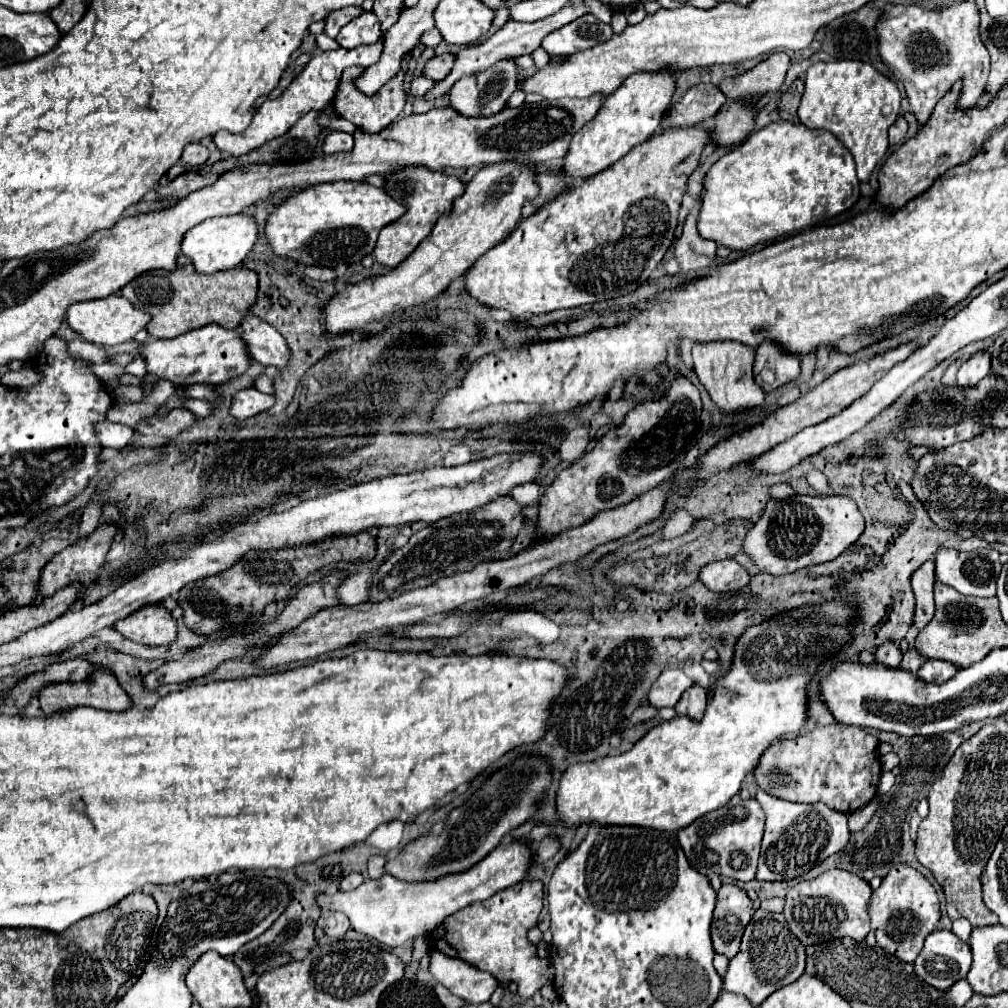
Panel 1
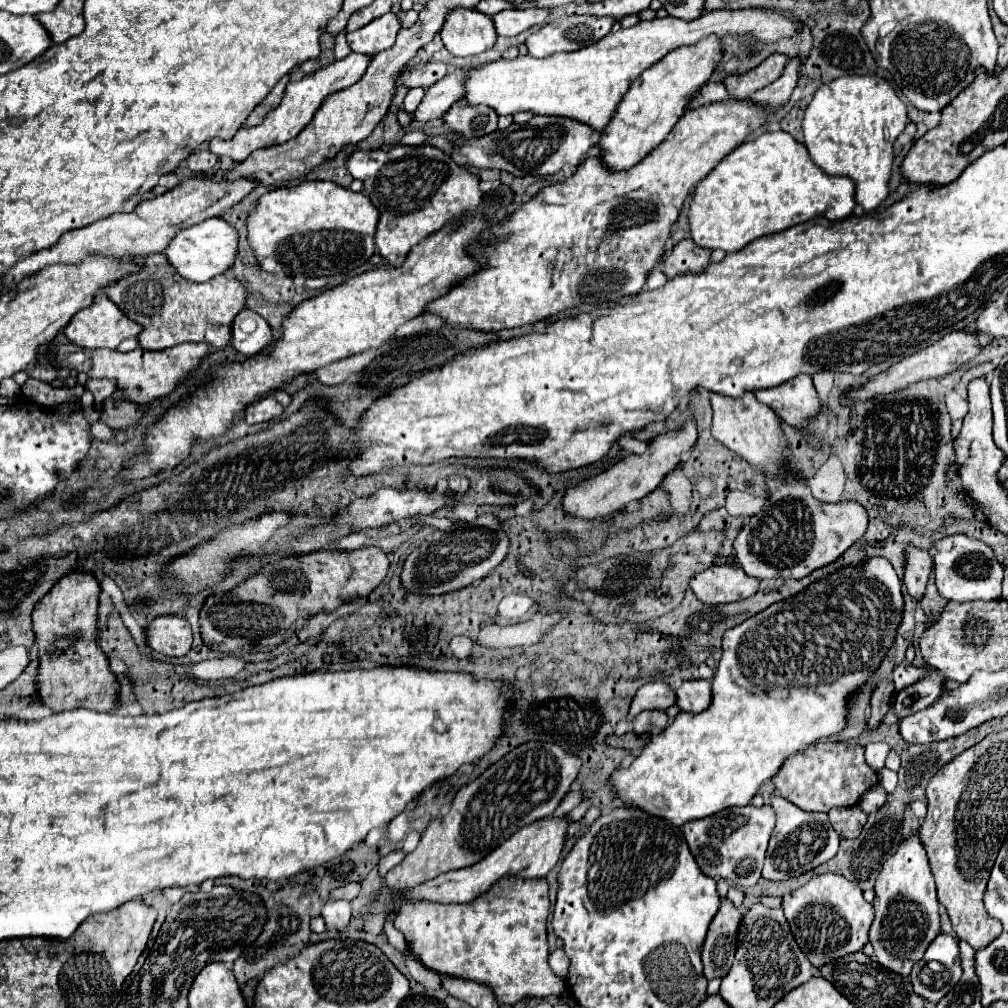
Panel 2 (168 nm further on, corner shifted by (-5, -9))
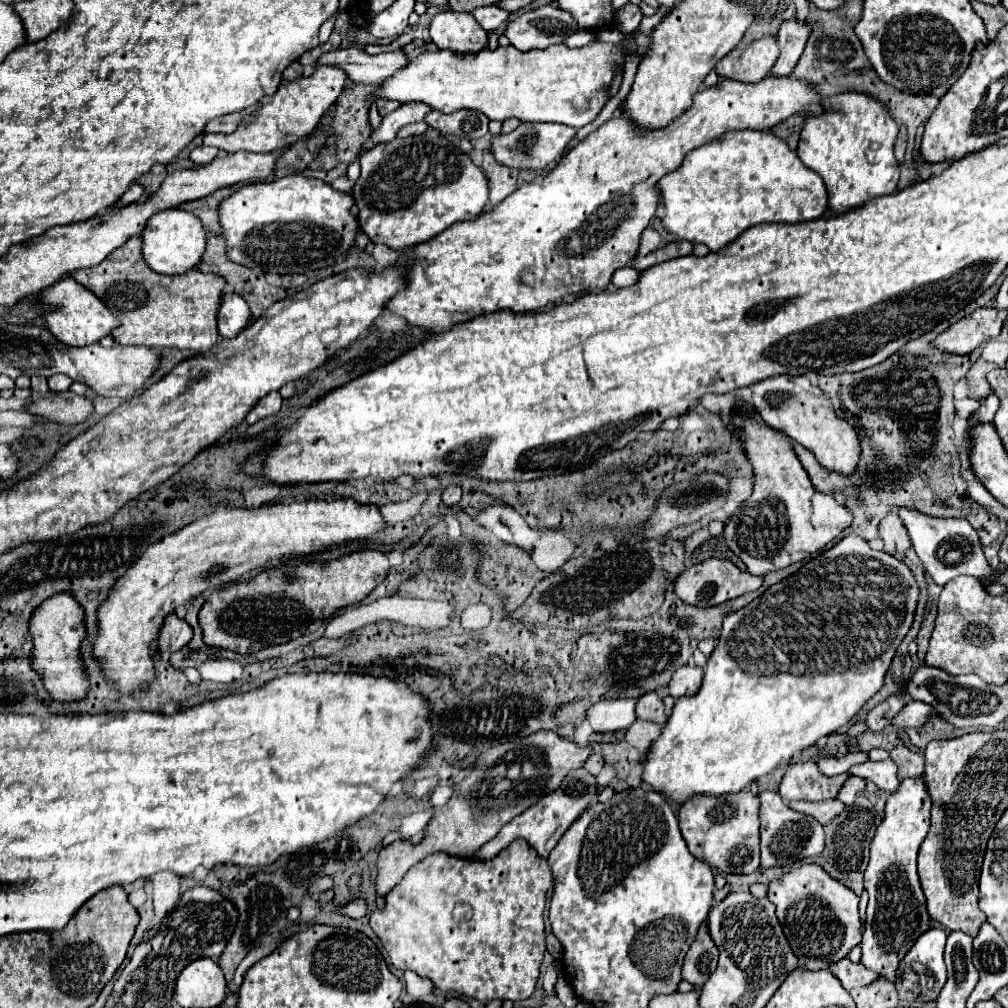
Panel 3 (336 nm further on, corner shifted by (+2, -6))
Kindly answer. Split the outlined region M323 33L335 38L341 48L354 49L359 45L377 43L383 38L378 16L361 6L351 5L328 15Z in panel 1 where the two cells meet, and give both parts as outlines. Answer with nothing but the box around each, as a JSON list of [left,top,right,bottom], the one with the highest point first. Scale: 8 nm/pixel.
[[323,5,363,38],[335,10,383,49]]

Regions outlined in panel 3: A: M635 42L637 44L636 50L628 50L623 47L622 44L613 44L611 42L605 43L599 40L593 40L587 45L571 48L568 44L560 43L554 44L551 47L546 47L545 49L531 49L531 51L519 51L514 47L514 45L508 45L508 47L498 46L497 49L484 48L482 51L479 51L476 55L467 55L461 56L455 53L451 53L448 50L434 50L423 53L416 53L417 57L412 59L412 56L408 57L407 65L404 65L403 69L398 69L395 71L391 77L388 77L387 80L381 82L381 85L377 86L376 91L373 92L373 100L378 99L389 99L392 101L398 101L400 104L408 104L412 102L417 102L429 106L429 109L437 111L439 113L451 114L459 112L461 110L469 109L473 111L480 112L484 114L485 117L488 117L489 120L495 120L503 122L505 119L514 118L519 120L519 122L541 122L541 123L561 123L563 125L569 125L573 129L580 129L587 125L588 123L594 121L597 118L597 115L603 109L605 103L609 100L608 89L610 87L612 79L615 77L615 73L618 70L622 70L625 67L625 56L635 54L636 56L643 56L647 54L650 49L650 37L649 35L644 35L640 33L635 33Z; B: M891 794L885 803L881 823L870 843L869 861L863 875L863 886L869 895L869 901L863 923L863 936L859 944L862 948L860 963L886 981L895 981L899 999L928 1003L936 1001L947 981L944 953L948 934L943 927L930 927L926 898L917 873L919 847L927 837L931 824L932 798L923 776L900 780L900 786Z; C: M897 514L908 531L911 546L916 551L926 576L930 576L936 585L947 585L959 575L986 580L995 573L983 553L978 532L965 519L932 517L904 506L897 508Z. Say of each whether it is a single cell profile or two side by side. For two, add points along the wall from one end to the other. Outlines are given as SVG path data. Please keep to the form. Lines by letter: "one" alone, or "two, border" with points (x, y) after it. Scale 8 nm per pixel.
A: one
B: two, border (930, 928), (914, 942), (899, 960), (895, 970), (895, 980)
C: one

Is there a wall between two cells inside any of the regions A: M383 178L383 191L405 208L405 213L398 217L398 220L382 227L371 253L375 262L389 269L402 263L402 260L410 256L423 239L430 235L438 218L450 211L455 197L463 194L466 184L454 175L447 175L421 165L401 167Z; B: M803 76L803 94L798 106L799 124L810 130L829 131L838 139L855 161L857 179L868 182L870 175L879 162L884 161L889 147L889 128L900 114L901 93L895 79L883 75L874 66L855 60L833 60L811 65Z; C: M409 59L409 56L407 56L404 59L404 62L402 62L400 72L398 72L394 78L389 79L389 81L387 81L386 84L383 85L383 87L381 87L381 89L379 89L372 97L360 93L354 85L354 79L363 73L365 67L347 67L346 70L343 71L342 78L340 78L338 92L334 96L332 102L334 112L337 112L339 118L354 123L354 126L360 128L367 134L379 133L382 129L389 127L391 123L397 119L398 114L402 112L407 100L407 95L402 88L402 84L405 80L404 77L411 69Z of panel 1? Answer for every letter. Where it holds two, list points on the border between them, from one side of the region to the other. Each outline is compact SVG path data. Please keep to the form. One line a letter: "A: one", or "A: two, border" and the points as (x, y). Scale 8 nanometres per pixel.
A: one
B: one
C: one

